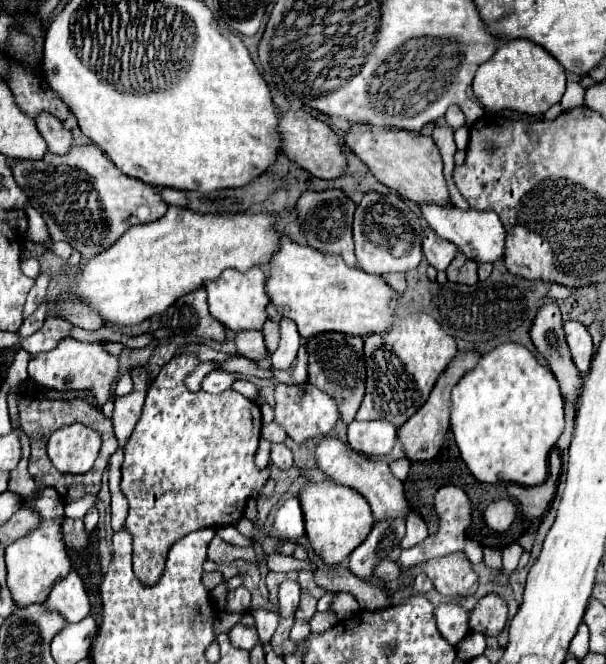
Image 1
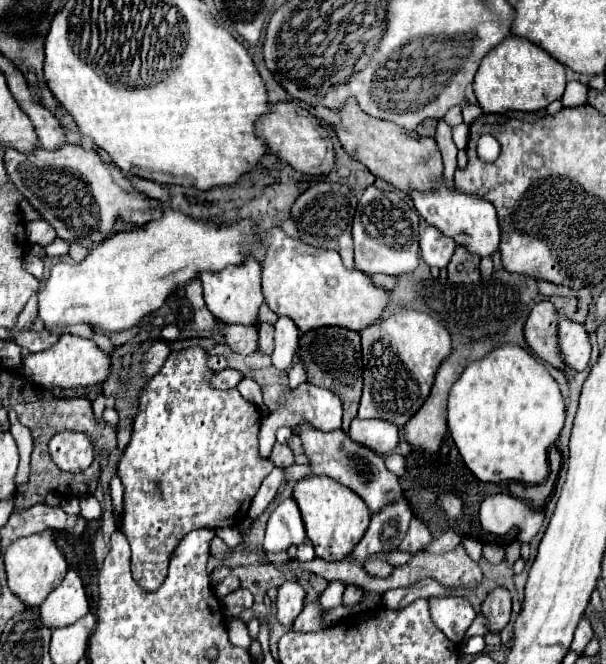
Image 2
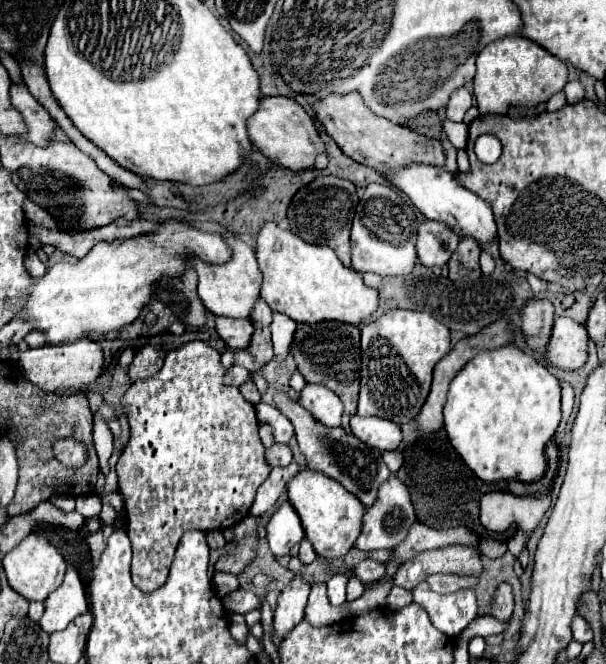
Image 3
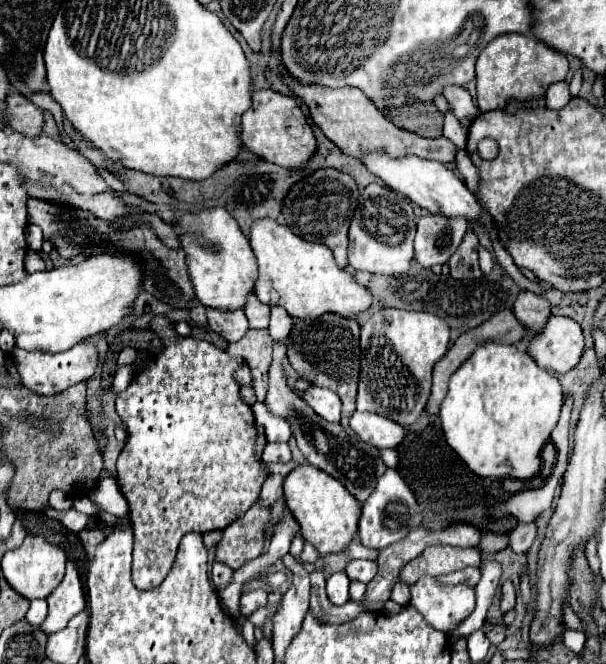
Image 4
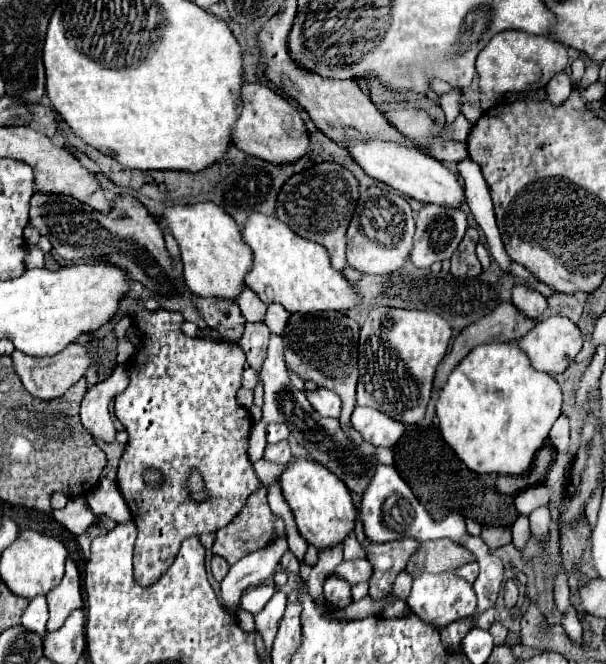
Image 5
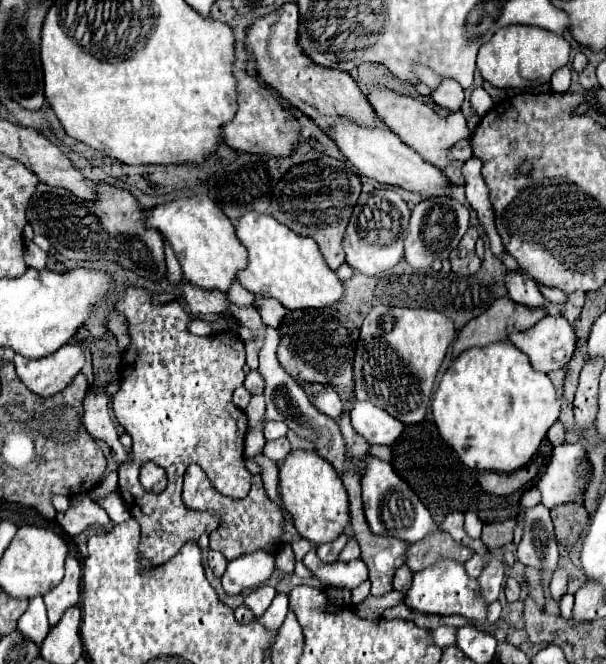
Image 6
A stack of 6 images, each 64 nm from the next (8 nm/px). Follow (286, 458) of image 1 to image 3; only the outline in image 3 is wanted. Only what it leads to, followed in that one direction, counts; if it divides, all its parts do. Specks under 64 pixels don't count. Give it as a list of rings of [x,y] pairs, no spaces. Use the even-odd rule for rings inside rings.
[[[272,444],[270,448],[266,448],[264,456],[270,466],[286,466],[292,462],[292,452],[286,444]]]

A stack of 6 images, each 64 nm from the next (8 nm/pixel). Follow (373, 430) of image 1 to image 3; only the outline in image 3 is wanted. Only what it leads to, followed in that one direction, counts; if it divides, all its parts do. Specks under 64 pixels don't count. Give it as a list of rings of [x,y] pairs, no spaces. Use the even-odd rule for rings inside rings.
[[[352,416],[350,418],[352,434],[364,444],[372,444],[378,450],[396,450],[402,442],[402,430],[396,422],[376,418],[376,416]]]

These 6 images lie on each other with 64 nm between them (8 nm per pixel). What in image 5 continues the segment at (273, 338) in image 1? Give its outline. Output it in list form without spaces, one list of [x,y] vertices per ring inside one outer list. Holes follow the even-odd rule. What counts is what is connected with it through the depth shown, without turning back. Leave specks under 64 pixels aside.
[[[246,322],[246,336],[238,340],[240,348],[246,352],[248,366],[260,372],[260,364],[264,358],[264,348],[268,348],[268,328],[264,322]]]

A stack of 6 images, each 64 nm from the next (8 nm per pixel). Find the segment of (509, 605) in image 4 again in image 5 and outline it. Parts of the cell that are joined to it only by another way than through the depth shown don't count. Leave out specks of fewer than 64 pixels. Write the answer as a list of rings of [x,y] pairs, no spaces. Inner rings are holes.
[[[506,580],[506,586],[504,586],[504,600],[506,600],[506,606],[512,608],[518,600],[518,586],[514,580]]]

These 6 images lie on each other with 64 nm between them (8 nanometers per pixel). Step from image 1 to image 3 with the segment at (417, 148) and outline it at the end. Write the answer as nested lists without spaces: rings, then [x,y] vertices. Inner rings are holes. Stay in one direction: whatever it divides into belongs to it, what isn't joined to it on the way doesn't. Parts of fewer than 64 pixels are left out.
[[[358,92],[348,94],[328,94],[326,98],[312,96],[312,108],[316,112],[318,122],[324,126],[326,134],[340,146],[340,150],[350,156],[352,160],[366,164],[378,172],[390,168],[396,170],[400,166],[408,166],[412,162],[422,164],[436,164],[444,166],[446,154],[440,140],[426,138],[410,128],[392,124],[390,120],[376,116],[362,100]]]

